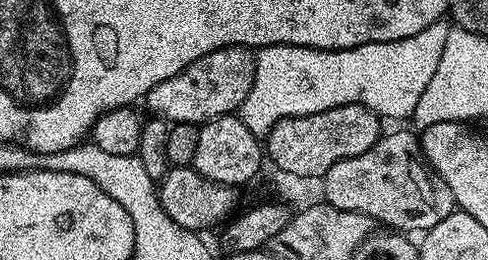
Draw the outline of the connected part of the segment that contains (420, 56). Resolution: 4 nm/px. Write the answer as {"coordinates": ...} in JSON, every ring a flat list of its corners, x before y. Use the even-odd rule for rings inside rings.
{"coordinates":[[441,19,413,37,366,43,353,49,263,46,256,53,254,87,250,87,250,95,240,105,239,119,255,137,264,139,282,119,314,115,343,105,364,105,382,119,411,118,422,91,426,91,434,71,438,71,449,28,449,22]]}

